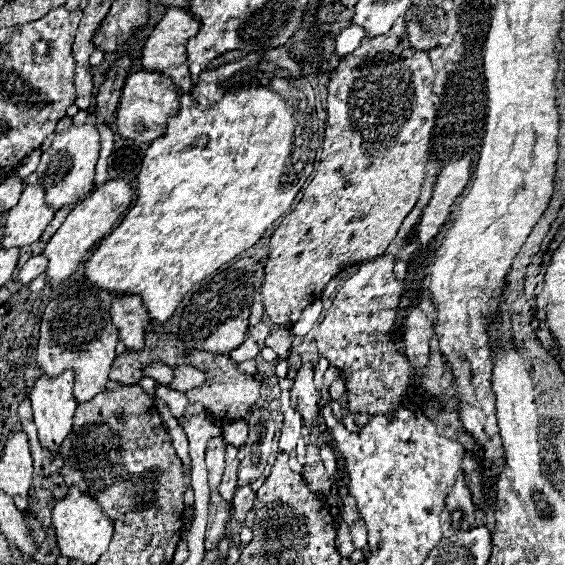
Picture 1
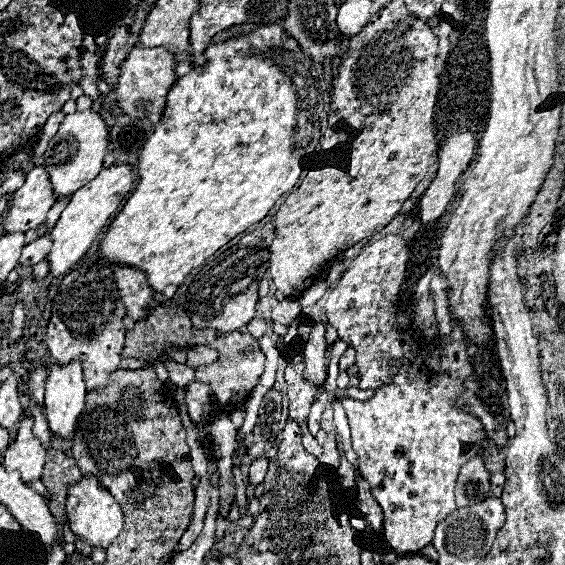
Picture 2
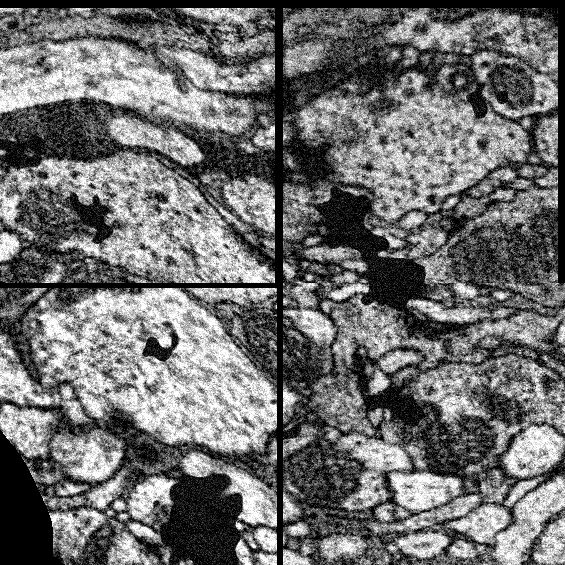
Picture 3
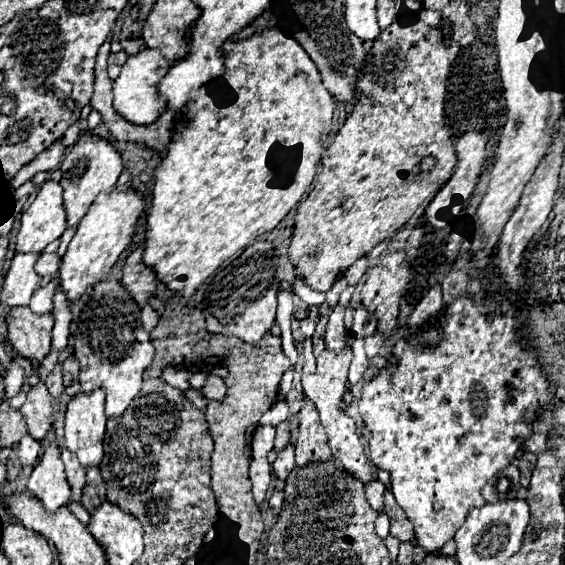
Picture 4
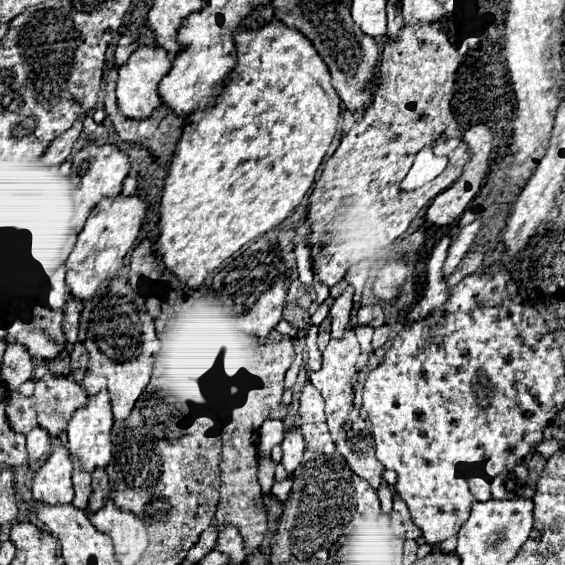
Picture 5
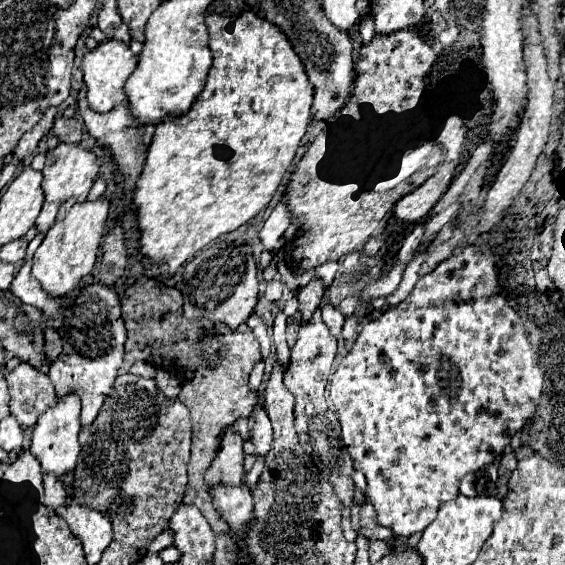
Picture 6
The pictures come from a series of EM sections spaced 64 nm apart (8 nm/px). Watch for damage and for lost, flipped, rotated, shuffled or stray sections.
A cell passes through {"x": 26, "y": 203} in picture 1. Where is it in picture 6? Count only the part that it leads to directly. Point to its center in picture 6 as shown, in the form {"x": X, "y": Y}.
{"x": 19, "y": 207}

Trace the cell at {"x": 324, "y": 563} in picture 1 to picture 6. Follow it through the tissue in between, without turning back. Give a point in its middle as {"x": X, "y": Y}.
{"x": 297, "y": 540}

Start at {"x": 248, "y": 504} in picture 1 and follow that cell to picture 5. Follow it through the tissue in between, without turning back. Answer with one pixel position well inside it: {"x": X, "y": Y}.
{"x": 293, "y": 447}

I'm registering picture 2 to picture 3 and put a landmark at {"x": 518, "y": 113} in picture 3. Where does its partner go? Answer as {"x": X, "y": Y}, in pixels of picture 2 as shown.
{"x": 437, "y": 540}

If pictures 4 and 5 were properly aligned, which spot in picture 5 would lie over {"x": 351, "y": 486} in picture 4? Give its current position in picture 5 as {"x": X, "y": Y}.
{"x": 357, "y": 483}

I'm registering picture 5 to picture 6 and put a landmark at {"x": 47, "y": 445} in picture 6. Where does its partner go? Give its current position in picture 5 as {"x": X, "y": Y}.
{"x": 78, "y": 452}

